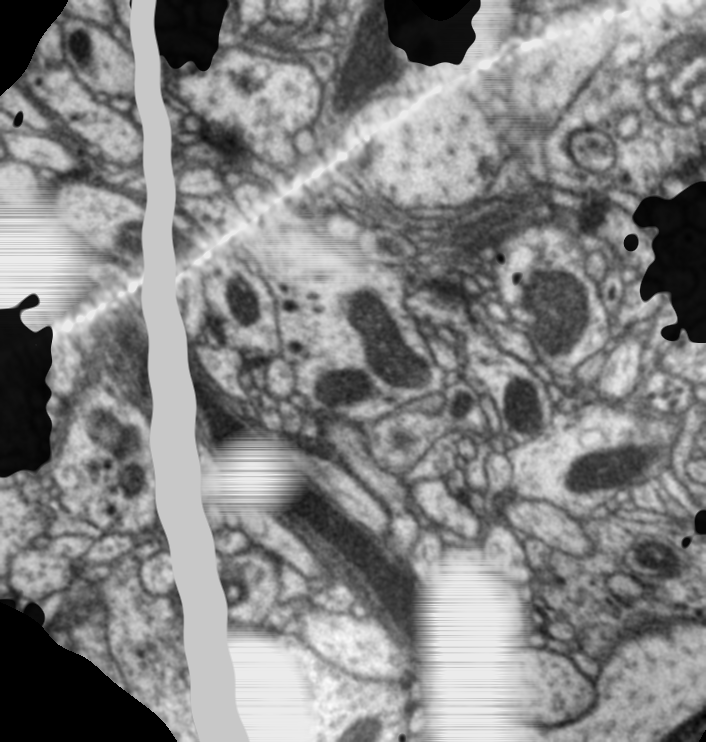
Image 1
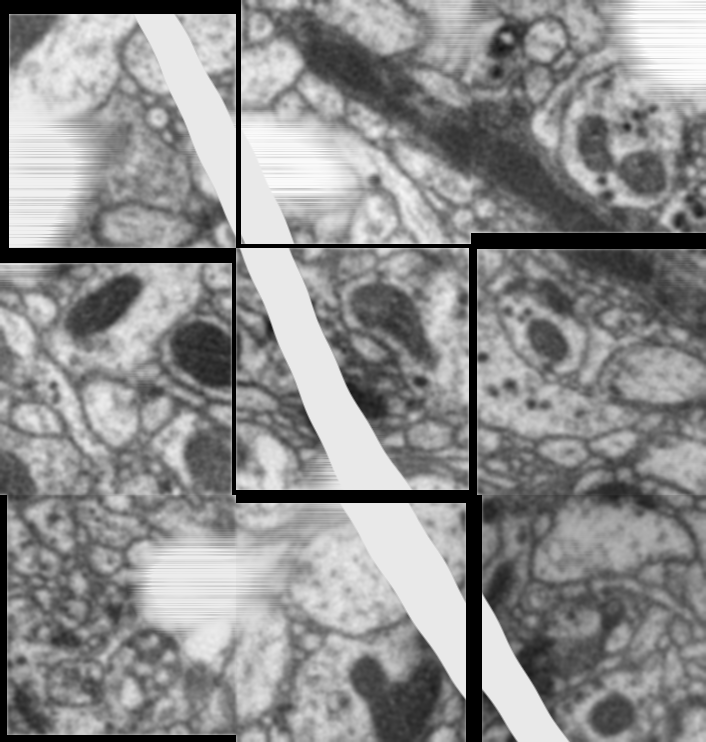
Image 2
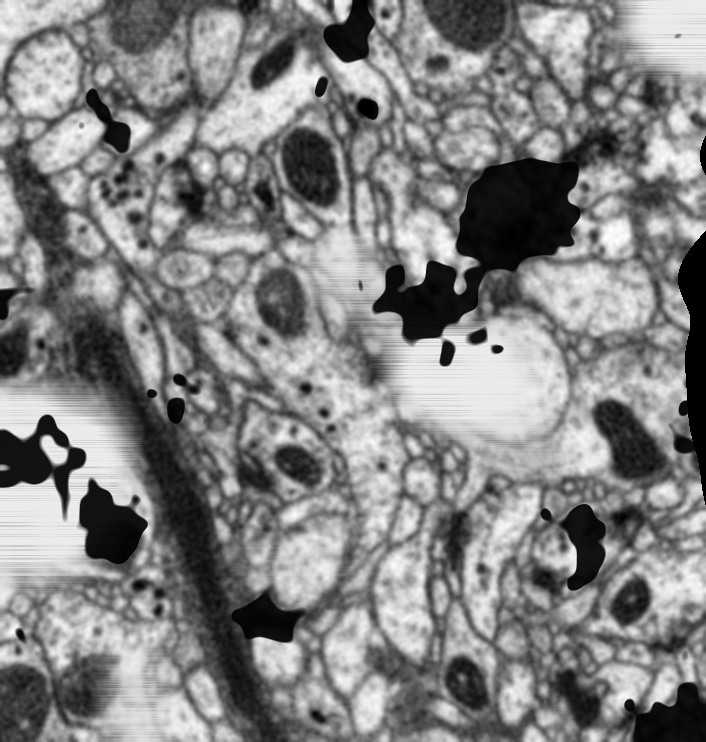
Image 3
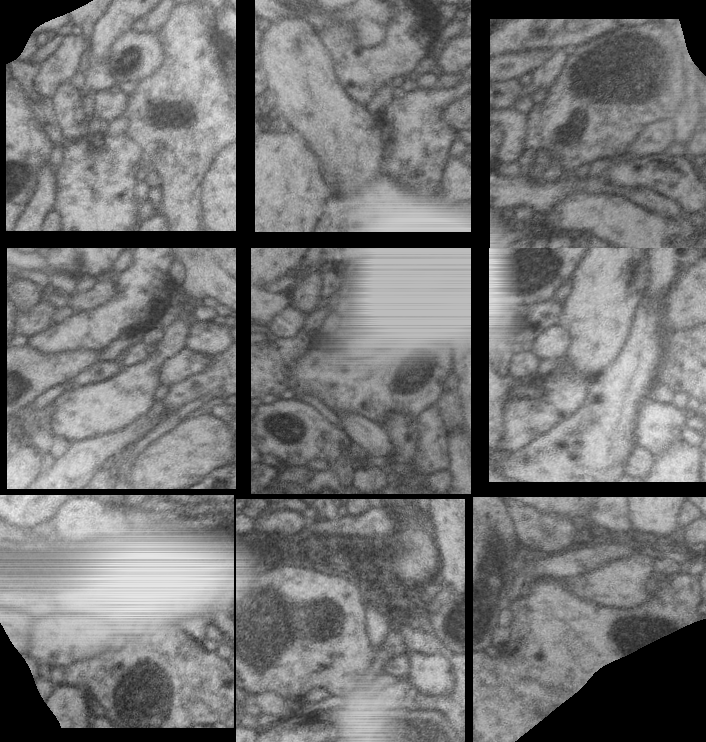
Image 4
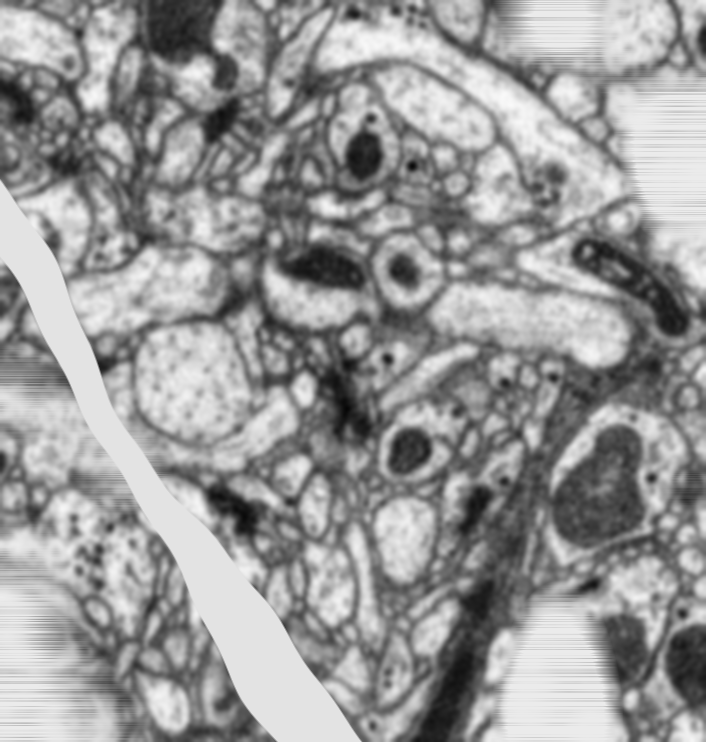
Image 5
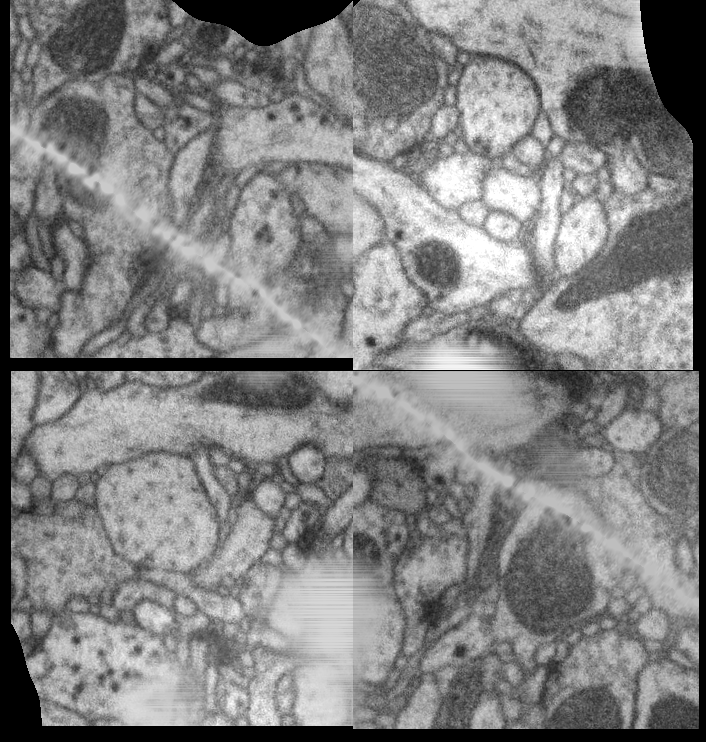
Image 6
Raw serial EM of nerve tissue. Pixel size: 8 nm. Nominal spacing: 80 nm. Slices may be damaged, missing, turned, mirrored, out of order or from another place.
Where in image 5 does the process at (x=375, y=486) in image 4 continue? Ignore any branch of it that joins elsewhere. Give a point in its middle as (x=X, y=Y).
(x=503, y=366)

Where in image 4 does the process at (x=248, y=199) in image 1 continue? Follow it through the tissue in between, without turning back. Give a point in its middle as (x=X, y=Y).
(x=209, y=338)

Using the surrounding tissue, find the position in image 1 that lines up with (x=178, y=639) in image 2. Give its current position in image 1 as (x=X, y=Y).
(x=644, y=98)

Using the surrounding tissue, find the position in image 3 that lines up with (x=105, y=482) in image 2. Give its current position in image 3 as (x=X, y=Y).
(x=438, y=106)

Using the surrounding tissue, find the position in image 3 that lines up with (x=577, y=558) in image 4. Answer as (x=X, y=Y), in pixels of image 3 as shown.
(x=27, y=227)

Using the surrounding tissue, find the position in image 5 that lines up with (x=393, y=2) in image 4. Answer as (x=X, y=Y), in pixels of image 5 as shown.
(x=51, y=183)

